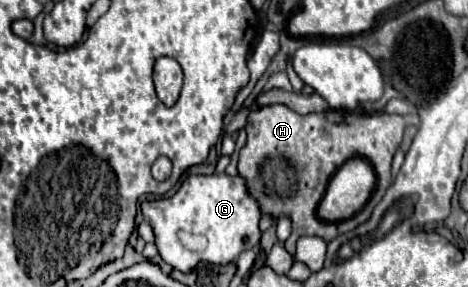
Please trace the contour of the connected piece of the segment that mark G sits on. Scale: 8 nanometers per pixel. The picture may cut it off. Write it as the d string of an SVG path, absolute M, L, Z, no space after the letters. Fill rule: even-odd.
M213 173L213 175L189 175L174 195L155 199L155 201L143 201L141 211L153 227L155 247L157 247L161 259L179 271L193 271L197 267L197 263L201 263L201 261L213 263L213 265L233 263L241 251L255 247L261 239L261 231L259 231L261 207L251 197L251 193L247 191L247 181L241 175L237 175L237 177L231 177L227 173L223 173L223 175L217 175L217 173ZM195 239L203 239L205 245L201 249L193 249L191 243Z

